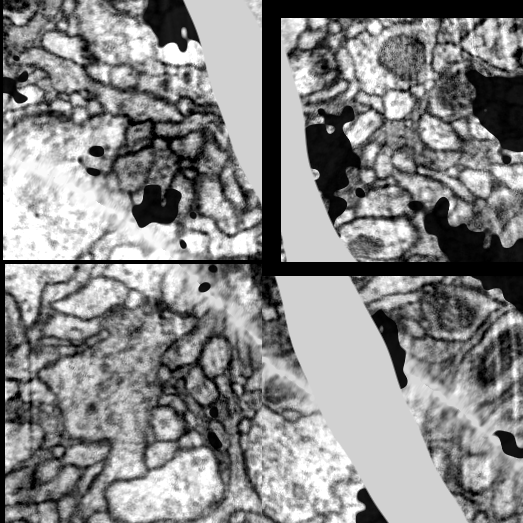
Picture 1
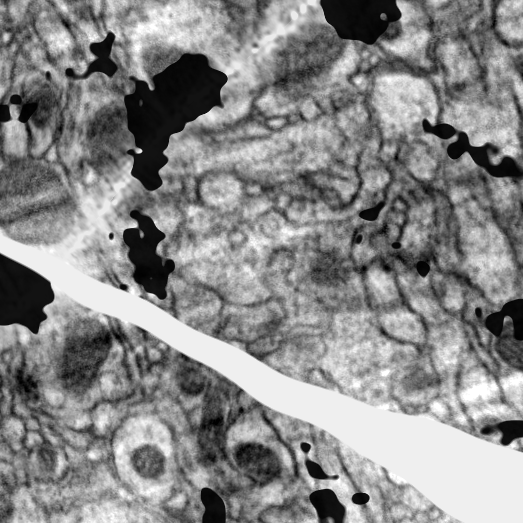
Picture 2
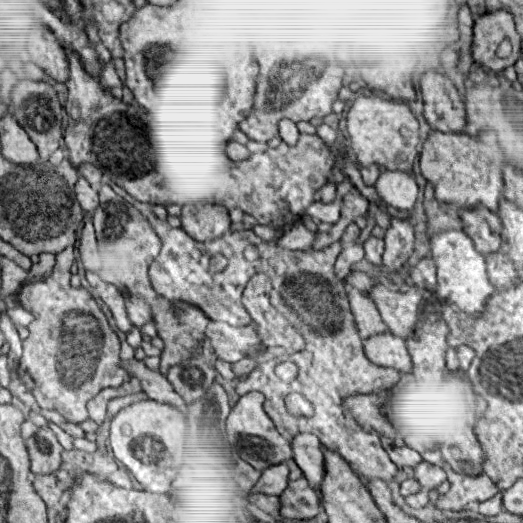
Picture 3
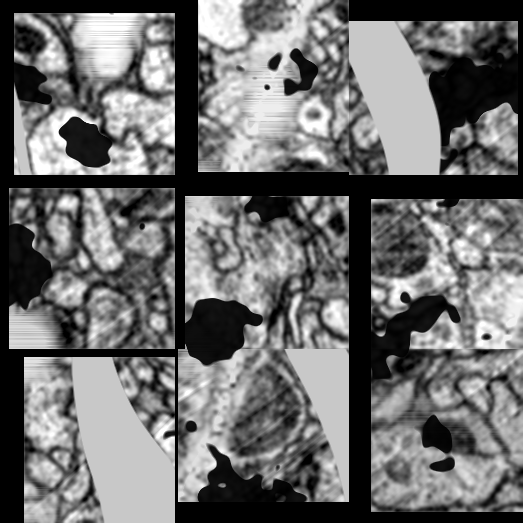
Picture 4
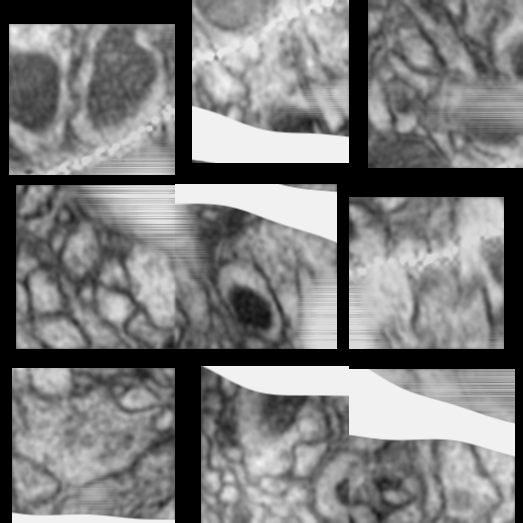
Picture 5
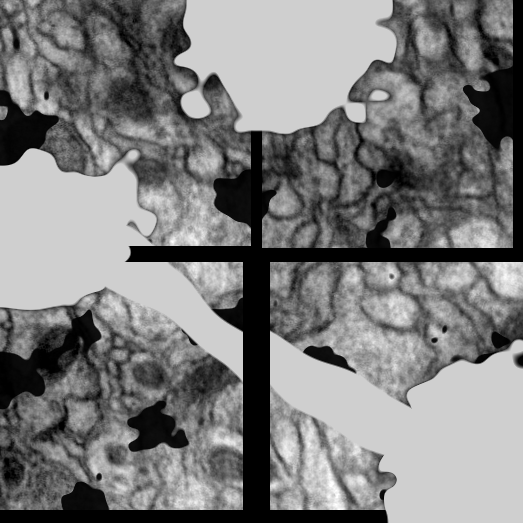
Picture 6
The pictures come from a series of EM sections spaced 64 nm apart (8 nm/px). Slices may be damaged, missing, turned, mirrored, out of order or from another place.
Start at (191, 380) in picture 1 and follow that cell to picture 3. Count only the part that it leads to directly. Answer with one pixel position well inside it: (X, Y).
(399, 241)

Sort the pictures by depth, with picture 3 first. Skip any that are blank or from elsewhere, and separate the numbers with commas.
3, 2, 5, 6, 4, 1

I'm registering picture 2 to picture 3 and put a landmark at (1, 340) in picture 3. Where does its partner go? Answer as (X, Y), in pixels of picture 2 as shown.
(1, 345)

